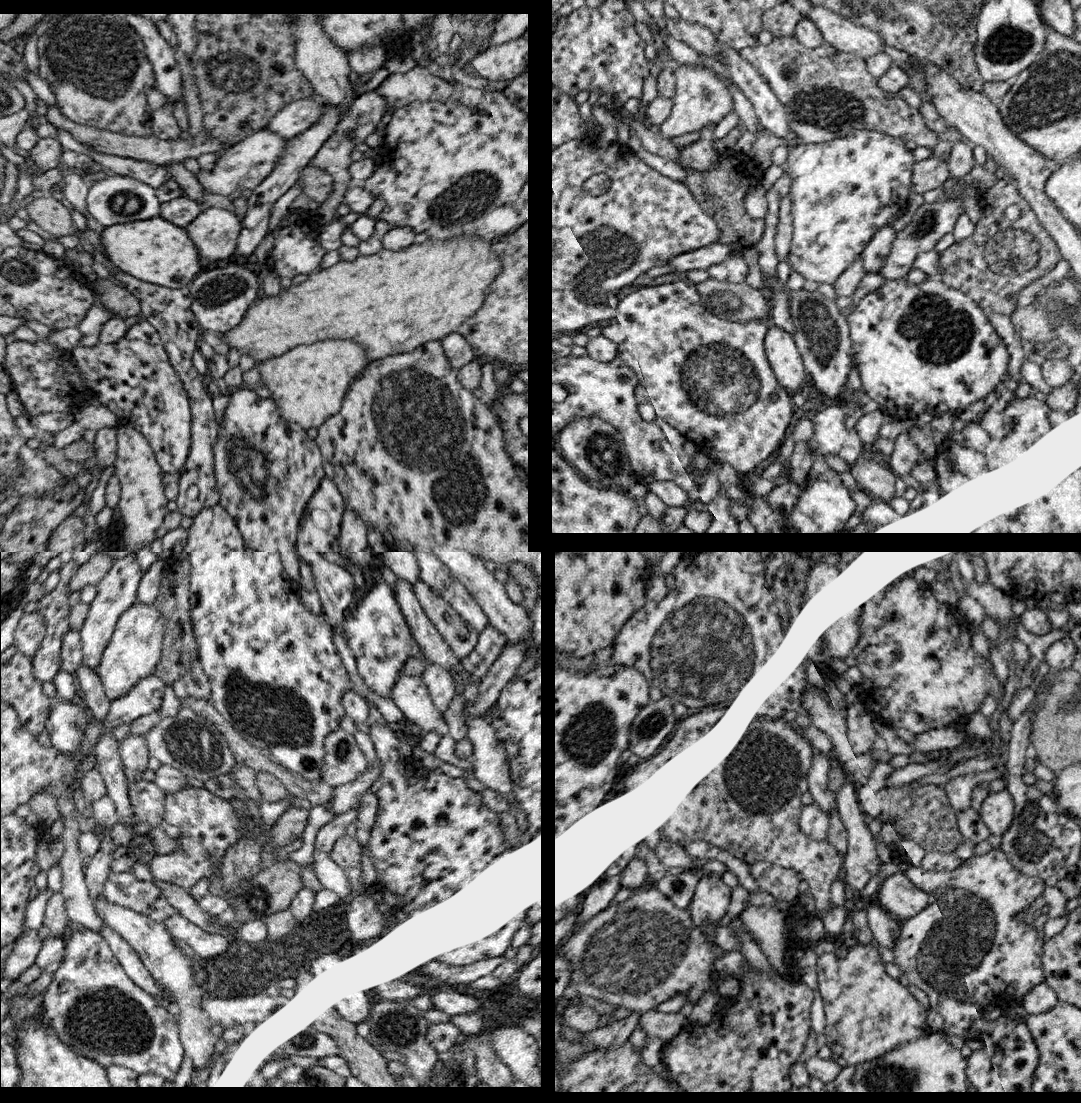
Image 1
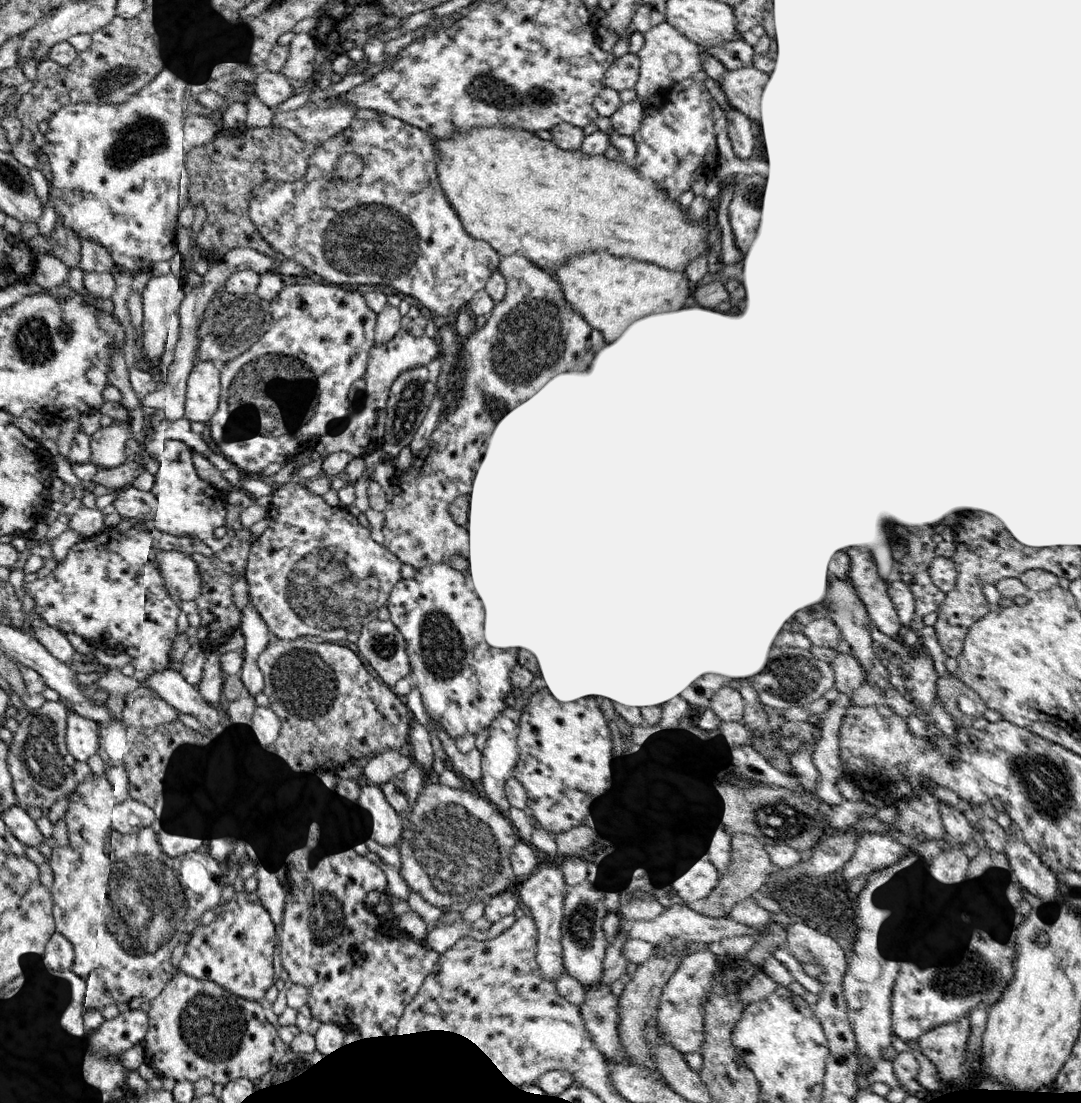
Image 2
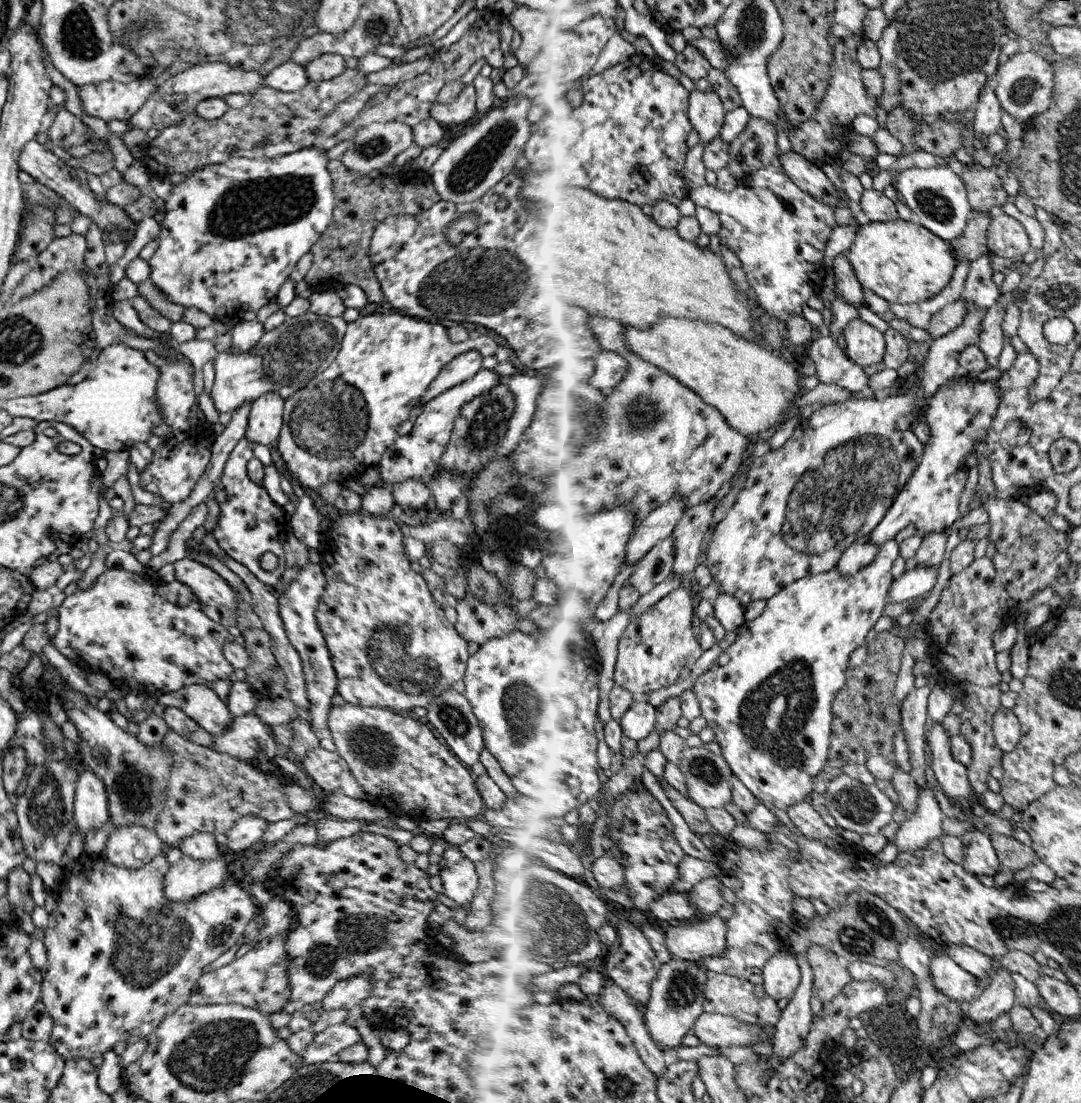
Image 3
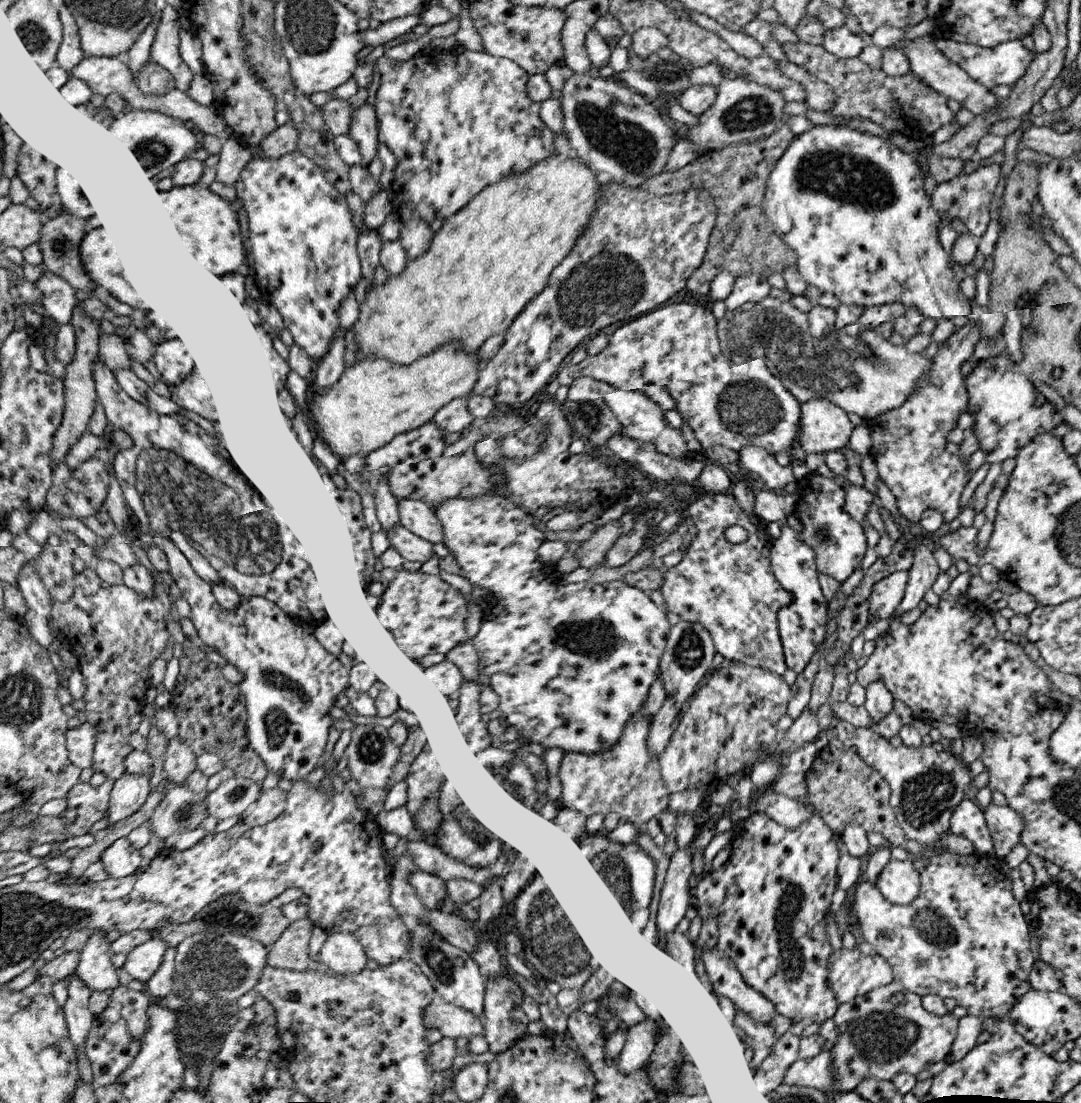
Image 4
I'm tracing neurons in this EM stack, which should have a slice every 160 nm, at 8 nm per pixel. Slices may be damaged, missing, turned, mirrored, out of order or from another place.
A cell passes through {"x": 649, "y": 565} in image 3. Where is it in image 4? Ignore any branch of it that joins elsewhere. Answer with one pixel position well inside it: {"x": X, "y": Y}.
{"x": 415, "y": 549}

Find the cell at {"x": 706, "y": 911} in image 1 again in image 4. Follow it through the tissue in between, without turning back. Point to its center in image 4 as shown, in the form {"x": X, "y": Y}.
{"x": 674, "y": 903}

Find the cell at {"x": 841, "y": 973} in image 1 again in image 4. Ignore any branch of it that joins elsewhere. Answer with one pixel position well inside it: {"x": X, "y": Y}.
{"x": 851, "y": 974}

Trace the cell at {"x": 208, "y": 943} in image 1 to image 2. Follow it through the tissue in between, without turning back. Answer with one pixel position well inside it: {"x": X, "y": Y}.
{"x": 874, "y": 851}

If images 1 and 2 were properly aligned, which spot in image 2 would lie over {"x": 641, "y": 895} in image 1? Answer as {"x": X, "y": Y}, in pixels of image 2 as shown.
{"x": 431, "y": 796}

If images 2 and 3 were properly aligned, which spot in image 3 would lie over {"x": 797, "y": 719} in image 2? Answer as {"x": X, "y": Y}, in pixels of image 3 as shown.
{"x": 860, "y": 846}

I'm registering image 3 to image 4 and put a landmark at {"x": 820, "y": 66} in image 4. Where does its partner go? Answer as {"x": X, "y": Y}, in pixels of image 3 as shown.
{"x": 307, "y": 105}

